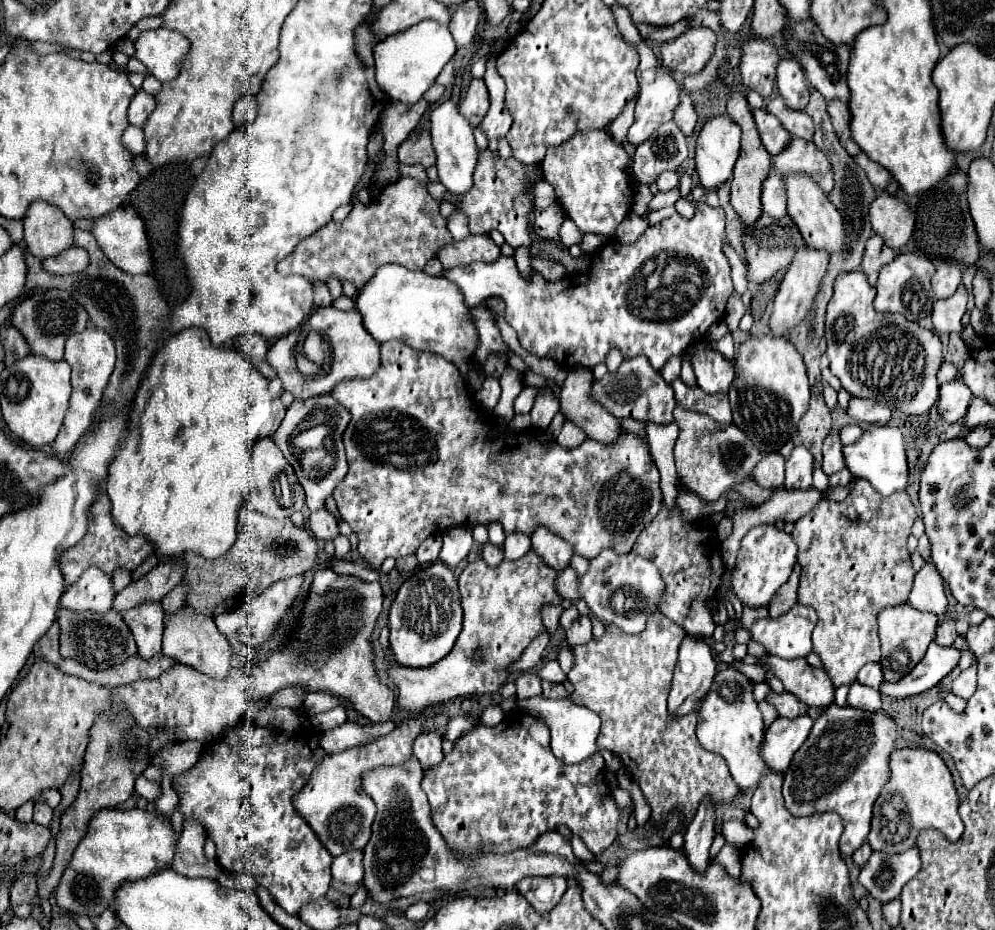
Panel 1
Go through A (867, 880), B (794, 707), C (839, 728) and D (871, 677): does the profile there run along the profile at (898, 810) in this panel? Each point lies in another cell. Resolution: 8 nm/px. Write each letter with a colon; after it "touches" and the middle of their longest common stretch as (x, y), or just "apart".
A: touches (894, 853)
B: apart
C: touches (880, 793)
D: apart

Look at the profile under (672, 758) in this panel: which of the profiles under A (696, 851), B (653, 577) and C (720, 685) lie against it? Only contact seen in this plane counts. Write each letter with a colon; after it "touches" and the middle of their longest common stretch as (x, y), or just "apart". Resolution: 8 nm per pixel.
A: touches (696, 810)
B: touches (629, 632)
C: touches (714, 752)

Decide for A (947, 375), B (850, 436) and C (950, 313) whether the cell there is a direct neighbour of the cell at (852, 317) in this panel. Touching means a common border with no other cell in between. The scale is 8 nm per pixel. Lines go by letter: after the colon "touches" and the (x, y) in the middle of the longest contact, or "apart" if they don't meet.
A: touches (937, 372)
B: apart
C: touches (935, 331)

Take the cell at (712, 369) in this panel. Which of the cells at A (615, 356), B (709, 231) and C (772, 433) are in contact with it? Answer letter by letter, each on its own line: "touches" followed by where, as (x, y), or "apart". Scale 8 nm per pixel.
A: apart
B: touches (693, 344)
C: touches (734, 375)

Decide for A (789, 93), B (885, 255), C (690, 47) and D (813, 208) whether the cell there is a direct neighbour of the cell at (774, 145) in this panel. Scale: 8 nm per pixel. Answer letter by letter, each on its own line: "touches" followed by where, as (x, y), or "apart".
A: apart
B: apart
C: apart
D: apart

